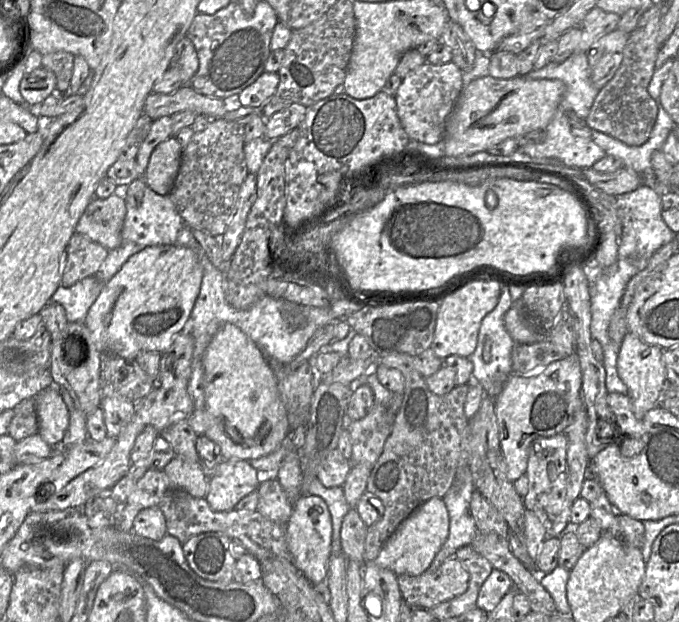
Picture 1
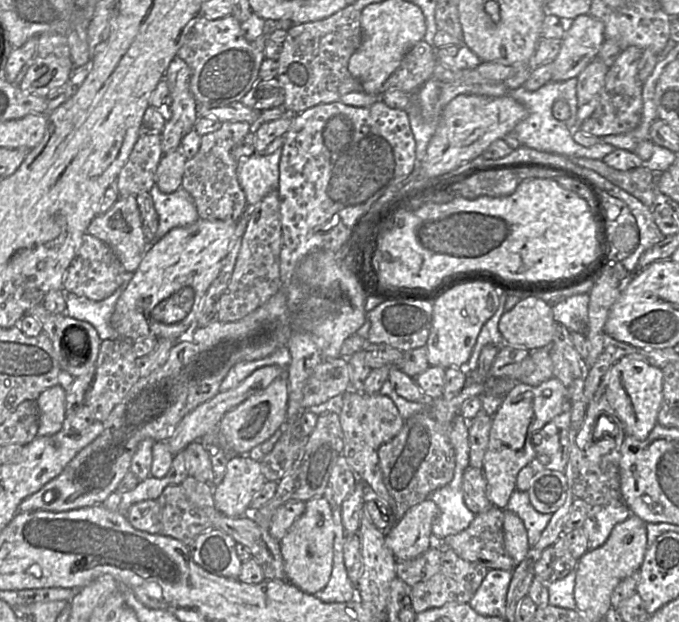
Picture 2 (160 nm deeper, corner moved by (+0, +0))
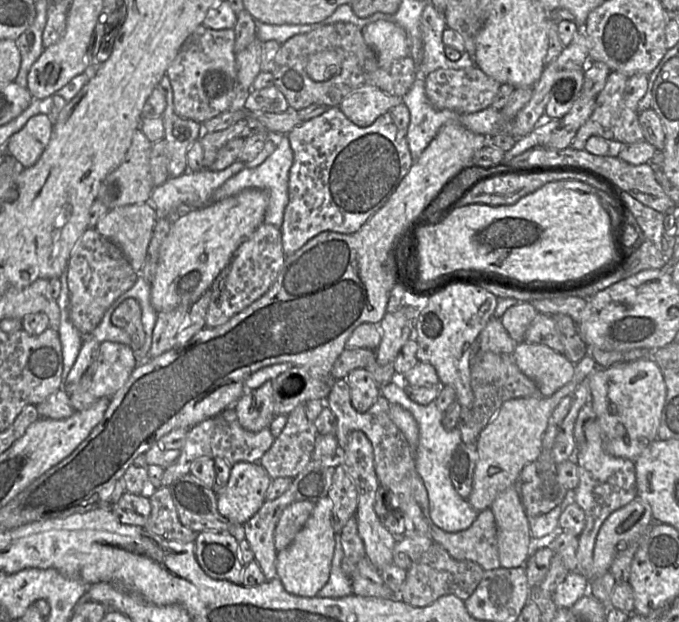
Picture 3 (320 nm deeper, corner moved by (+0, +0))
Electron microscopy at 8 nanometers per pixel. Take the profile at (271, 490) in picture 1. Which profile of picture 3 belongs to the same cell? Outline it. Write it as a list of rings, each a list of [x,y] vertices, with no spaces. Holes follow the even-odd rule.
[[[297,501],[281,513],[274,530],[273,542],[277,552],[288,547],[310,517],[315,503]]]

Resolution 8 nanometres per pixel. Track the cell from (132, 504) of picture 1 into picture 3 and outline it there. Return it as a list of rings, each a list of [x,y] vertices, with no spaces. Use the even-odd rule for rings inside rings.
[[[230,406],[219,414],[189,429],[180,456],[173,464],[164,470],[160,487],[169,486],[177,478],[188,474],[192,463],[202,456],[207,456],[212,459],[220,457],[226,460],[230,465],[238,462],[259,462],[264,453],[271,447],[274,439],[269,427],[258,432],[251,432],[244,429],[239,423],[234,407]]]

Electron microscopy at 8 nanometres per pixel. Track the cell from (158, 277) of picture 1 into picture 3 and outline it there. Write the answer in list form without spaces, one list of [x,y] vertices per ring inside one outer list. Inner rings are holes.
[[[245,189],[236,195],[202,208],[192,209],[170,225],[159,250],[150,300],[157,313],[190,307],[208,289],[218,274],[230,264],[237,248],[264,222],[268,195],[260,189]]]

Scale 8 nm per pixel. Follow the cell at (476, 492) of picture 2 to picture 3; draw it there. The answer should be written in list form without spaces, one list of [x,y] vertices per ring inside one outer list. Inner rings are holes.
[[[461,443],[450,461],[450,477],[457,493],[468,499],[473,487],[473,474],[478,460],[476,444]]]

